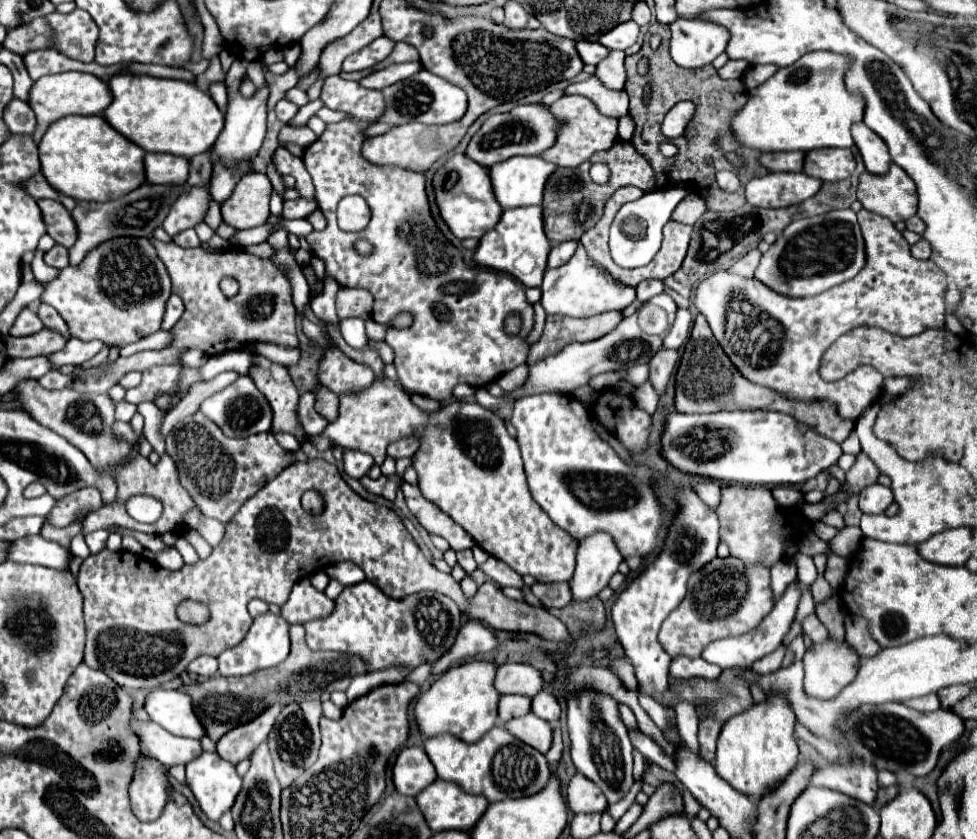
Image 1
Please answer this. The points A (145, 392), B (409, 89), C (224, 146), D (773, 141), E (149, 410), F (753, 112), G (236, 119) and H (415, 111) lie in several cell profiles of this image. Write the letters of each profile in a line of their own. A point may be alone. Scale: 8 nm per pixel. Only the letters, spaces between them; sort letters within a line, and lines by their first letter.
A
B H
C G
D F
E

